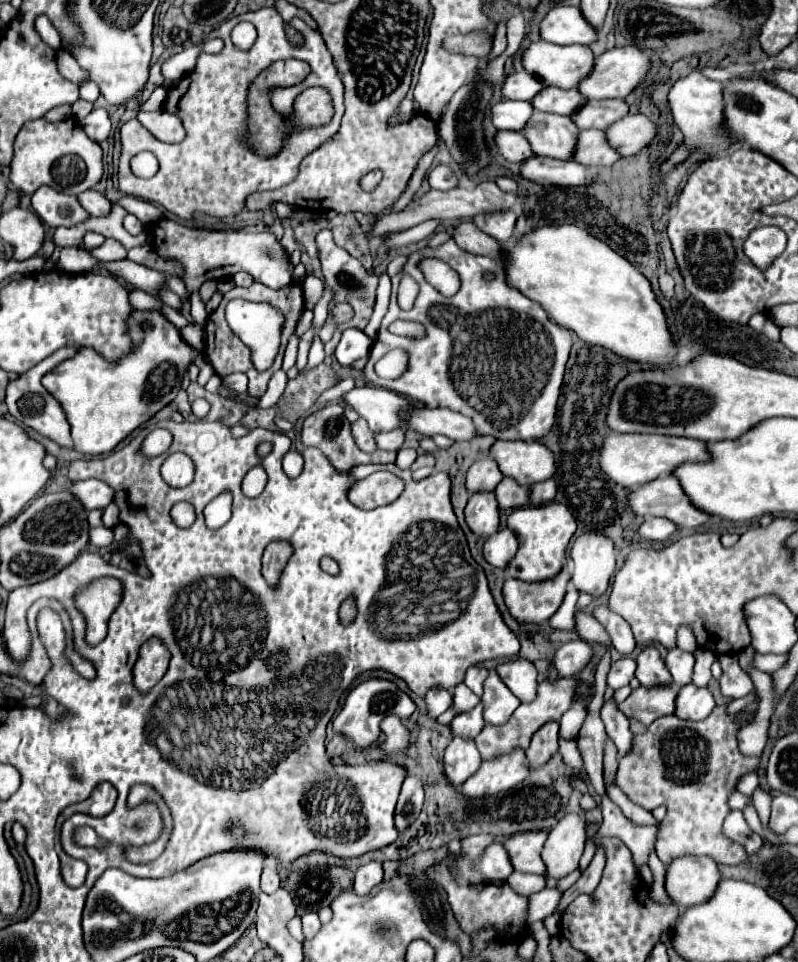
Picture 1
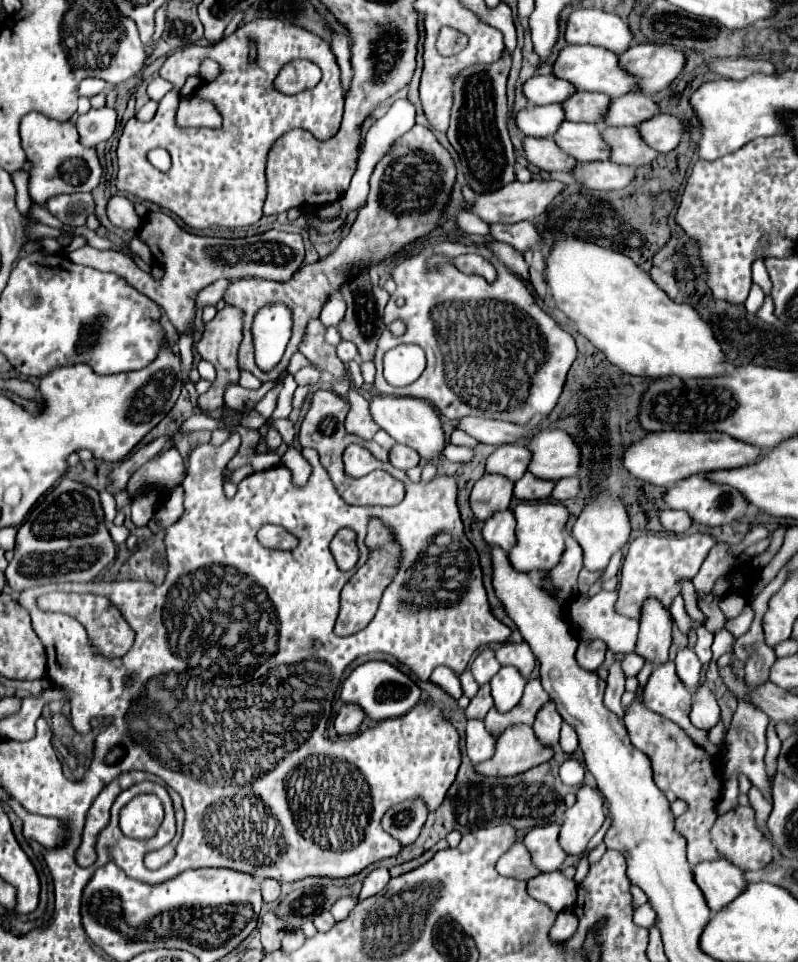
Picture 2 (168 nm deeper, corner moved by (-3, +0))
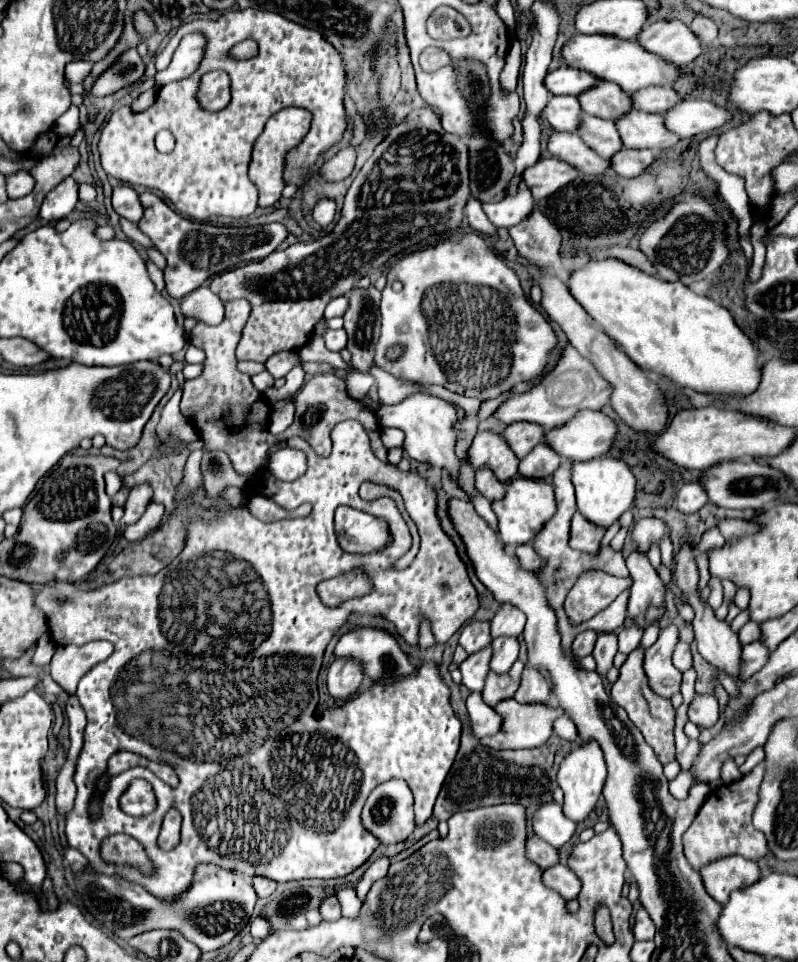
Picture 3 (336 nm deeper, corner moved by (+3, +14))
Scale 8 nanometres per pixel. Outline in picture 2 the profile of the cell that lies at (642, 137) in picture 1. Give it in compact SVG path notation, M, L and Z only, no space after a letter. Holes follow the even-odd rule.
M656 114L656 118L638 124L638 132L650 148L658 152L670 152L680 142L682 120L672 114Z

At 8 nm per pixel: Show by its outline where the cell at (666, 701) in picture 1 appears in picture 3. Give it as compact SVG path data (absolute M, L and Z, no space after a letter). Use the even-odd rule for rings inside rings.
M670 624L660 630L658 640L646 650L644 656L644 670L648 674L650 688L664 698L670 698L680 690L682 672L672 664L672 652L676 642L678 642L678 628Z

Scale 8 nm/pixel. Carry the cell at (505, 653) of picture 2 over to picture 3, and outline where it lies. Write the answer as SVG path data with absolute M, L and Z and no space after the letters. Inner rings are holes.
M502 604L492 618L492 638L498 636L514 636L518 638L524 630L526 616L512 604Z

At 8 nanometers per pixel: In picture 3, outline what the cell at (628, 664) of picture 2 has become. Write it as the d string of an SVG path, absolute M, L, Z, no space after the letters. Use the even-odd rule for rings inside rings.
M632 626L632 628L622 628L620 632L618 632L618 644L620 644L620 652L624 652L624 654L630 654L638 644L640 644L640 640L642 640L642 628L636 628L636 626Z

